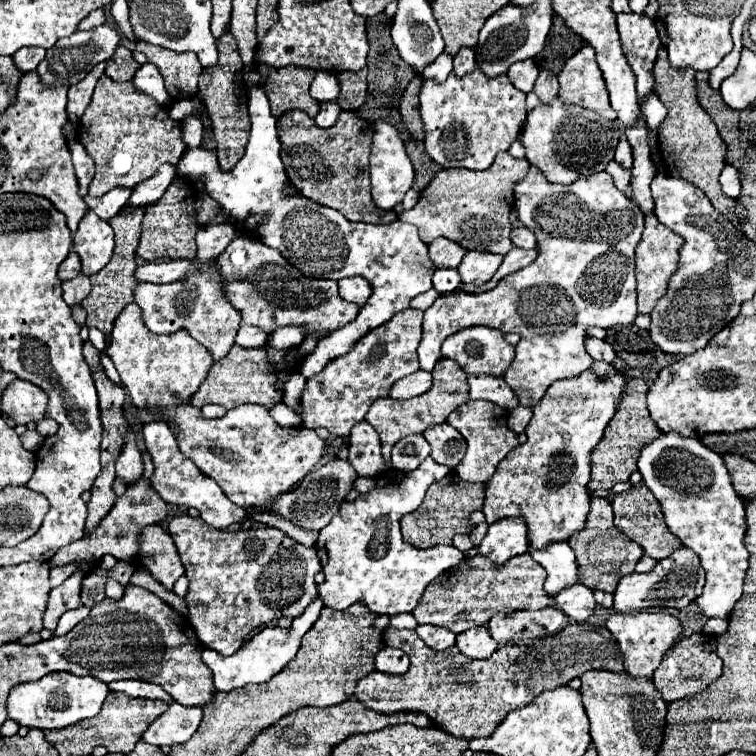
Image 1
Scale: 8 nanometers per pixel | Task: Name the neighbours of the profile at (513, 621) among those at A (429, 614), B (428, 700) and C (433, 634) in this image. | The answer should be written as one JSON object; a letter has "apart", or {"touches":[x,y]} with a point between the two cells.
{"A":{"touches":[518,610]},"B":{"touches":[532,643]},"C":"apart"}

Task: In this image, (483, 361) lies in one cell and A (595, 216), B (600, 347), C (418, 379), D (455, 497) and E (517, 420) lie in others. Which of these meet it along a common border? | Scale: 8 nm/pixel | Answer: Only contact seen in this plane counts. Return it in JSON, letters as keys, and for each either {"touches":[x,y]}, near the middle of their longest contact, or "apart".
{"A":{"touches":[467,328]},"B":"apart","C":"apart","D":"apart","E":"apart"}

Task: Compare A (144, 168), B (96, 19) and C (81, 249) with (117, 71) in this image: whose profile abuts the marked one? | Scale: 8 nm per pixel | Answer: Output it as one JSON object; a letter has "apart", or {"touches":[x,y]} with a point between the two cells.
{"A":{"touches":[116,80]},"B":"apart","C":"apart"}

